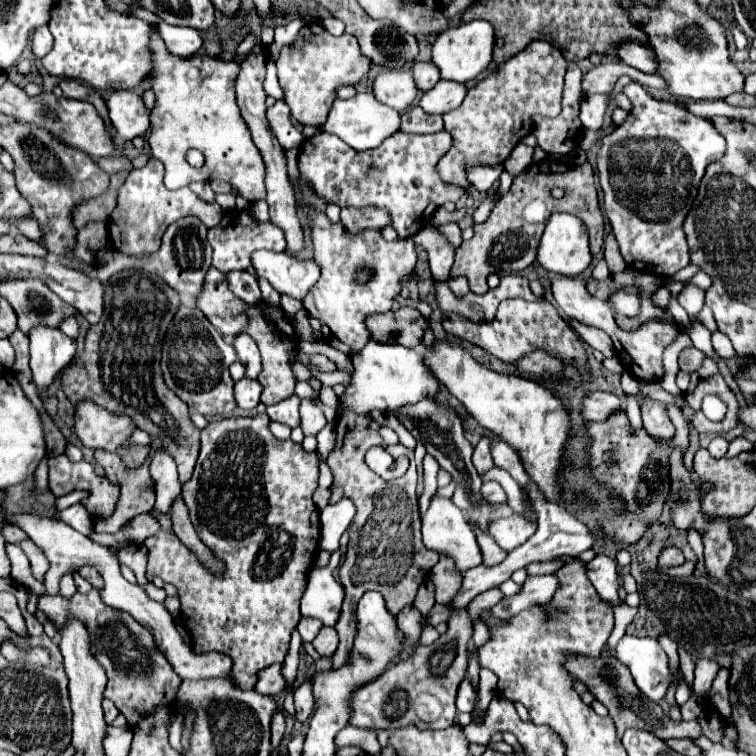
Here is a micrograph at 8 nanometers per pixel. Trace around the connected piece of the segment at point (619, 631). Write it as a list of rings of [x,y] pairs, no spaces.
[[[622,603],[622,605],[616,605],[616,607],[614,607],[616,627],[614,627],[614,635],[610,635],[610,637],[608,637],[608,643],[606,643],[606,645],[616,647],[616,643],[624,637],[628,623],[632,623],[632,619],[636,617],[636,611],[638,611],[638,607],[630,607],[630,605],[626,605],[626,603]]]

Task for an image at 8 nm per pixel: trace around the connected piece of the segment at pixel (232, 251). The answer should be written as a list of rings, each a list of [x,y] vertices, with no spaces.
[[[250,215],[244,217],[244,225],[238,225],[236,219],[234,219],[234,223],[230,221],[228,225],[216,225],[212,229],[208,229],[208,243],[214,249],[212,265],[222,273],[248,269],[252,265],[252,251],[258,251],[258,249],[284,251],[284,247],[286,247],[286,239],[284,239],[282,231],[276,225],[262,223],[262,221],[258,221],[258,219],[250,217]]]

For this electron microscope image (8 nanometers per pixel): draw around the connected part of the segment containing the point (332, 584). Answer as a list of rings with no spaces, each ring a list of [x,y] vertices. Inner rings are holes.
[[[341,550],[332,553],[326,567],[314,567],[308,575],[308,587],[300,601],[300,611],[306,617],[316,617],[324,625],[334,627],[344,599],[344,587],[334,579],[334,569],[341,559]]]

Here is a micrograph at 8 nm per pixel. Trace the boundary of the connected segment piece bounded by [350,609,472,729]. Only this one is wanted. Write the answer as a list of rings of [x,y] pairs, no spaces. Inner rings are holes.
[[[466,609],[452,613],[448,631],[432,645],[416,645],[408,659],[388,667],[374,683],[368,683],[352,697],[350,725],[366,729],[394,729],[394,727],[420,727],[420,729],[448,729],[456,717],[456,689],[464,679],[468,667],[468,641],[472,637],[472,621]],[[418,693],[432,693],[440,699],[444,711],[436,723],[424,723],[416,717],[414,699]]]

